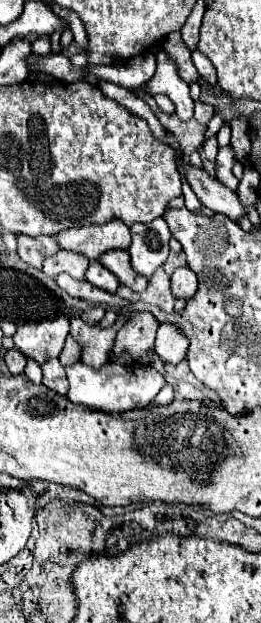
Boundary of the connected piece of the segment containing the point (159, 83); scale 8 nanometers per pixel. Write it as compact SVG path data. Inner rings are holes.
M161 48L155 54L157 58L157 70L155 76L145 84L145 92L149 96L165 94L173 104L175 112L181 120L189 120L193 116L193 100L189 96L189 86L183 82L177 74L175 60Z

